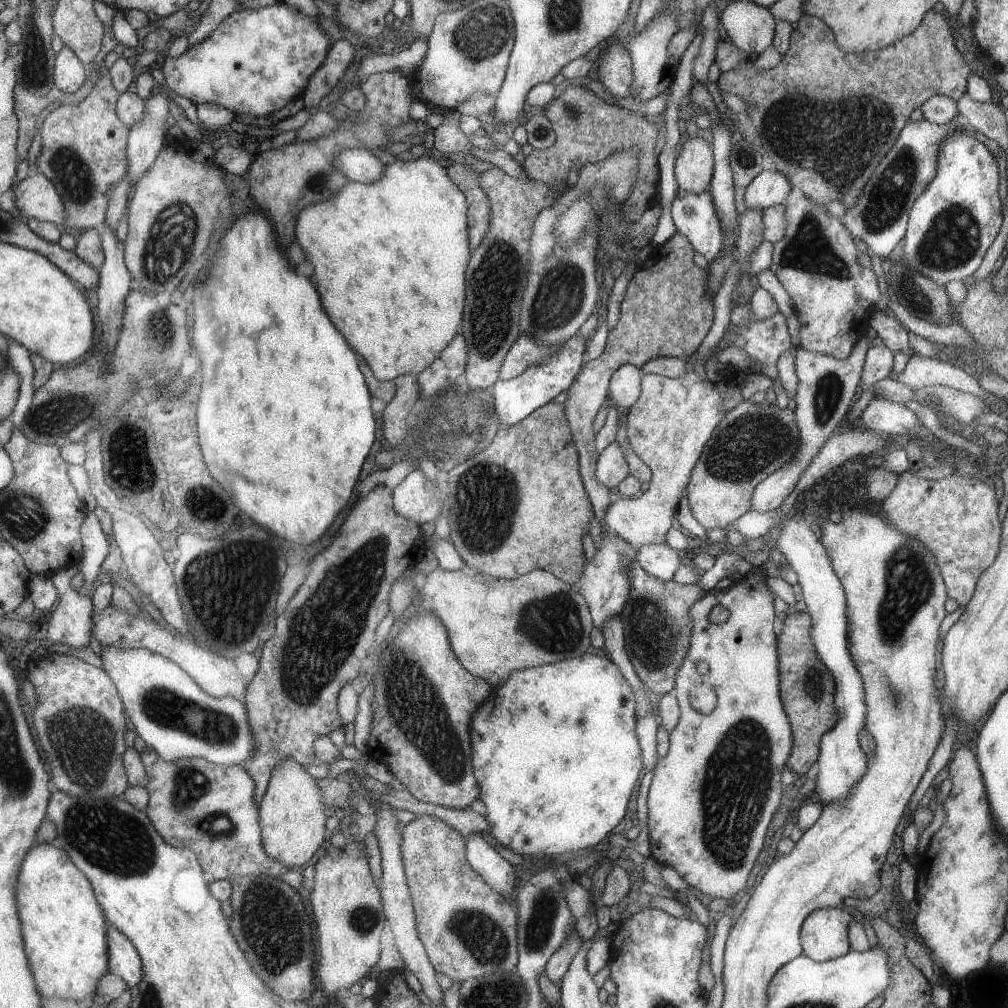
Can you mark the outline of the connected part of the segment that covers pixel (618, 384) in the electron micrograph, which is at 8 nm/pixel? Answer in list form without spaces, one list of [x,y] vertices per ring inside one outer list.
[[[629,363],[622,364],[614,372],[610,378],[609,390],[612,402],[619,410],[627,410],[637,400],[642,376],[642,372]]]

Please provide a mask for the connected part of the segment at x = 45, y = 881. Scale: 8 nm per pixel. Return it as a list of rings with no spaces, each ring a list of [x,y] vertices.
[[[50,843],[31,847],[21,865],[16,888],[28,958],[39,992],[45,998],[73,999],[77,1002],[89,998],[93,1000],[93,996],[98,994],[97,983],[109,970],[123,979],[131,990],[135,990],[142,976],[139,951],[118,926],[107,920],[90,878],[73,862],[65,849],[55,848]]]

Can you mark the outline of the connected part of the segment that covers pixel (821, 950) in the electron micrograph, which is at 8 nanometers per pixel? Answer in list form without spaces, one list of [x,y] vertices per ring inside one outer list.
[[[839,907],[812,910],[801,926],[802,954],[815,962],[823,962],[849,953],[851,918]]]

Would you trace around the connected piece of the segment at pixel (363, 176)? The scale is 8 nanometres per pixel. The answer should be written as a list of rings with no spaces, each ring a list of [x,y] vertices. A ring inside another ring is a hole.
[[[347,149],[334,158],[334,165],[346,176],[349,182],[371,184],[384,171],[384,164],[365,149]]]

